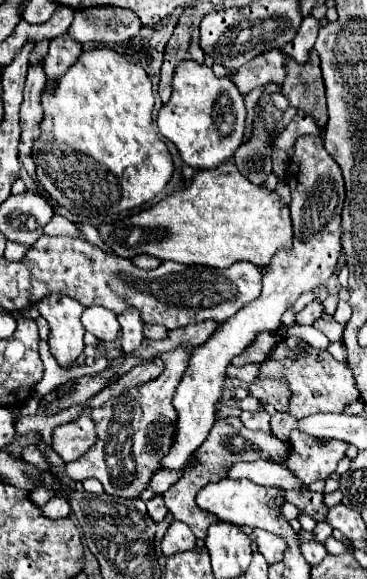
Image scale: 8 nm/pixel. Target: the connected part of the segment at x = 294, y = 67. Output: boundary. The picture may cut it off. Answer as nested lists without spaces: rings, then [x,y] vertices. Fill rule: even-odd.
[[[284,52],[284,68],[286,80],[282,86],[282,94],[288,98],[290,106],[310,114],[316,120],[316,124],[324,130],[328,122],[328,112],[326,112],[322,70],[316,52],[308,54],[306,64],[298,64]]]

